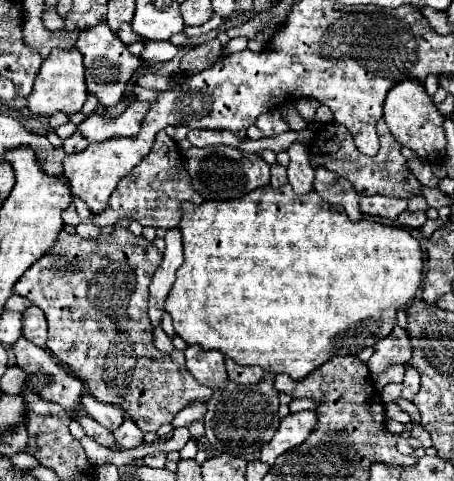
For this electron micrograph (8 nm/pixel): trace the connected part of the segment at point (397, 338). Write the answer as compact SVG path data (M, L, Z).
M399 325L393 327L393 333L385 337L385 341L377 341L375 353L367 361L367 367L371 371L371 377L377 379L379 373L383 373L389 365L395 363L407 363L411 359L411 345L409 335Z

